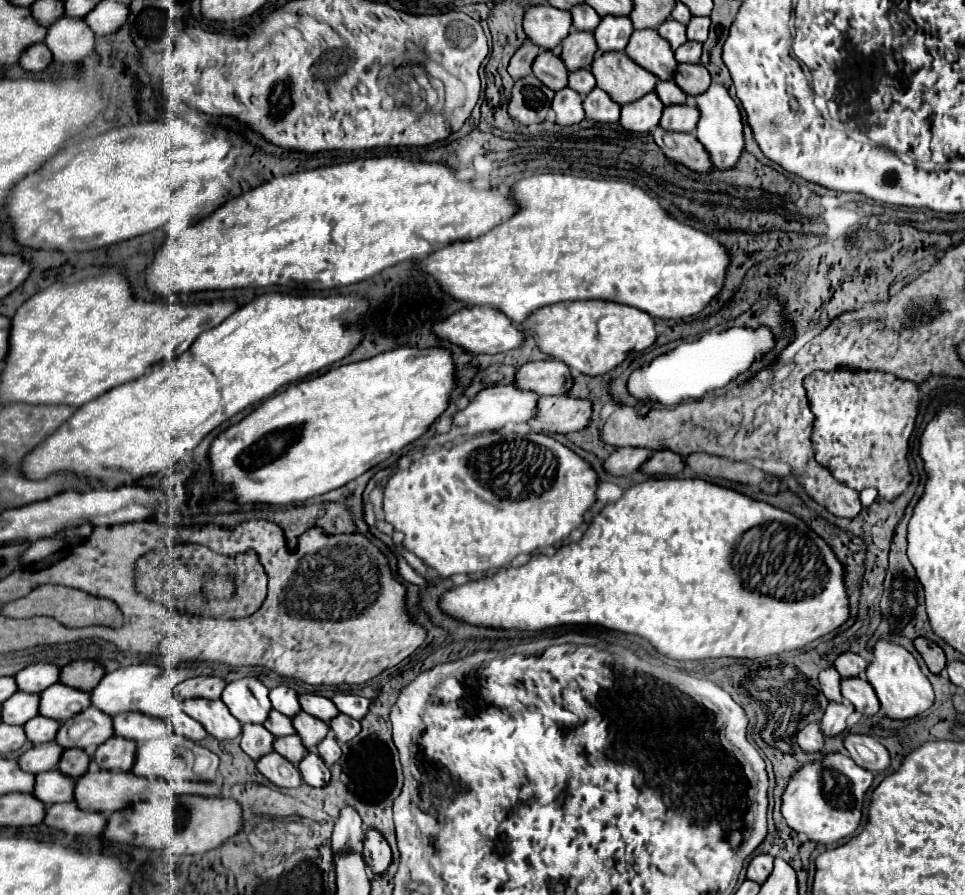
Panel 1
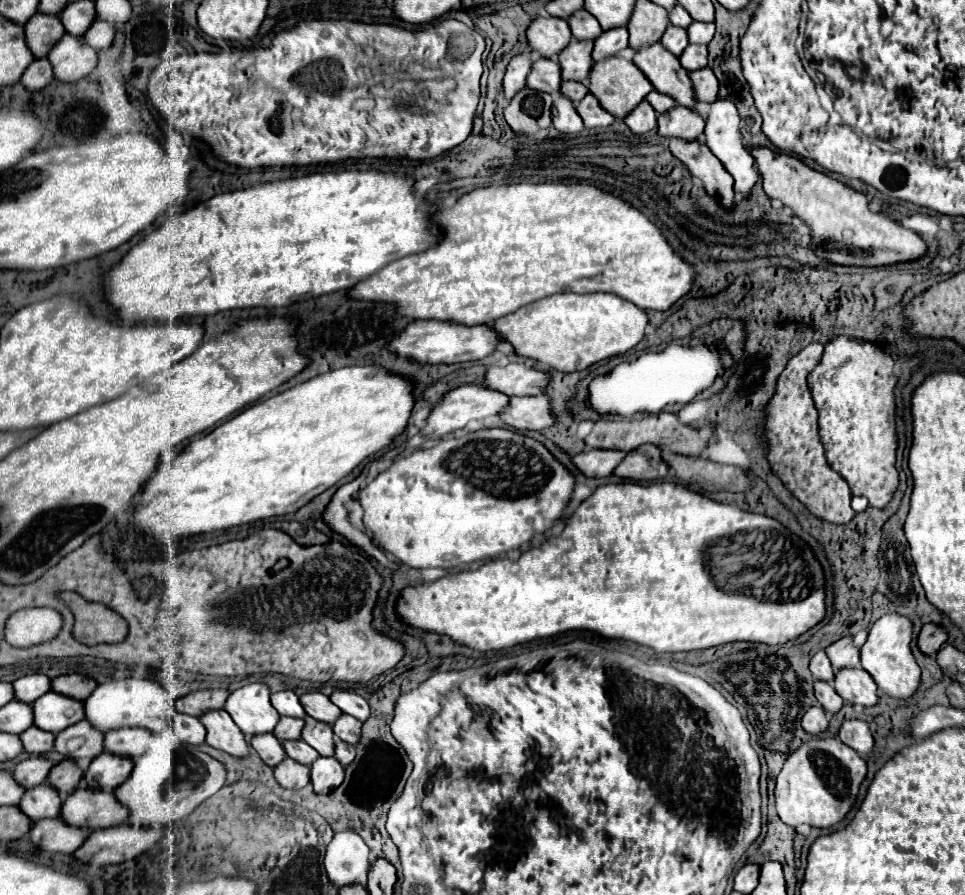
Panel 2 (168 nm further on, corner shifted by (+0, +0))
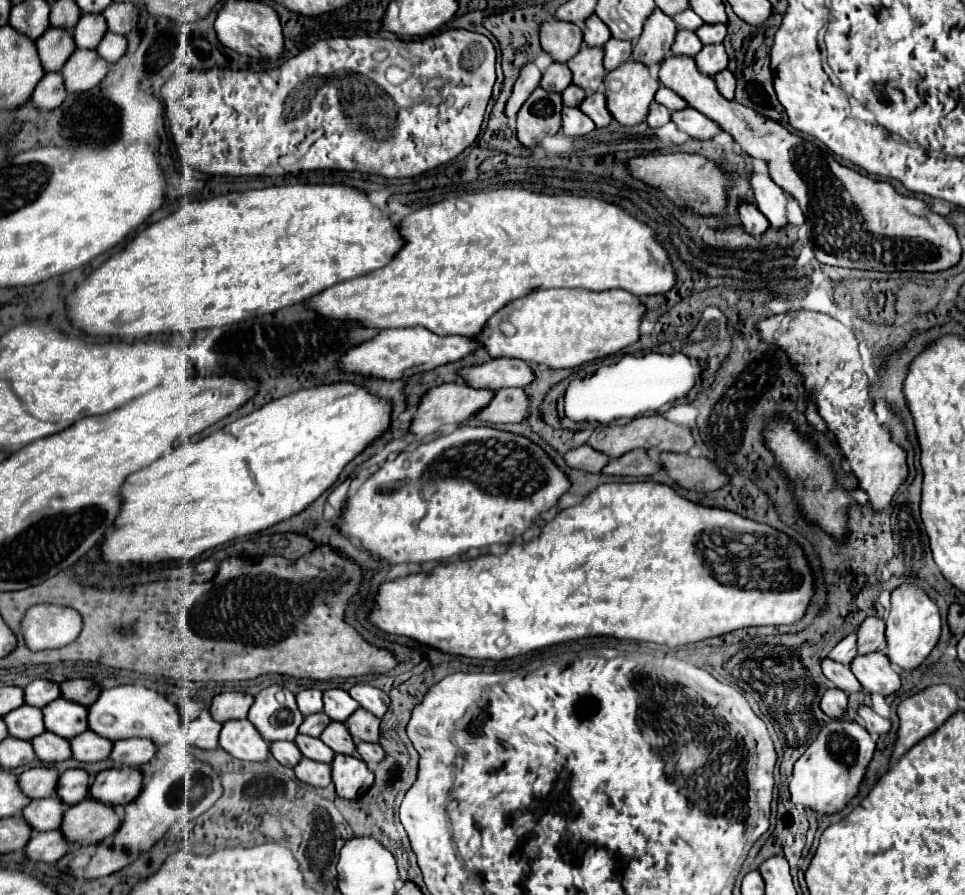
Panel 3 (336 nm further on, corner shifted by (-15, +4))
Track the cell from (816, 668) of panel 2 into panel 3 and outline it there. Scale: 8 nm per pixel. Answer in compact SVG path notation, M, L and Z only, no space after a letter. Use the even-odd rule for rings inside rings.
M857 632L847 634L829 654L833 660L839 660L843 664L849 664L857 656Z

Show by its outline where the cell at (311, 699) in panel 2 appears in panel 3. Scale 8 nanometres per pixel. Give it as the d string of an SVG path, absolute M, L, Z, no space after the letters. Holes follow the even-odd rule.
M339 688L337 690L325 690L323 702L325 702L323 712L331 720L337 720L337 722L345 722L359 708L359 704L349 696L349 692L339 690Z

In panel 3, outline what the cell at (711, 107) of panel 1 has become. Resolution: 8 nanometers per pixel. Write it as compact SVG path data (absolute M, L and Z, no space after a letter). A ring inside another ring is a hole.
M753 174L751 186L755 192L757 208L765 214L775 230L781 230L789 224L787 218L787 198L785 192L769 178L769 174Z

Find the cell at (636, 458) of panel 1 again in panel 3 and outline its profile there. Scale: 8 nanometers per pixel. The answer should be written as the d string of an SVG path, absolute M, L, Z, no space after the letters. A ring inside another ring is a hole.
M579 446L565 454L565 462L569 468L585 470L585 472L601 472L601 468L609 462L607 456L595 452L591 446Z

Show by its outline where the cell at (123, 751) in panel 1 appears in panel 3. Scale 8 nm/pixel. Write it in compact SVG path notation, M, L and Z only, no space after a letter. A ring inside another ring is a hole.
M111 768L97 774L89 794L93 800L109 806L125 806L141 792L141 772L135 768Z

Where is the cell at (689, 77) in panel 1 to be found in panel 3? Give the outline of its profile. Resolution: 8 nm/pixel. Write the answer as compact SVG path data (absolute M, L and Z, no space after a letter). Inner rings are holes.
M723 70L715 76L715 82L717 82L717 88L719 92L727 98L727 100L733 100L733 94L735 94L735 76L729 72L729 70Z

